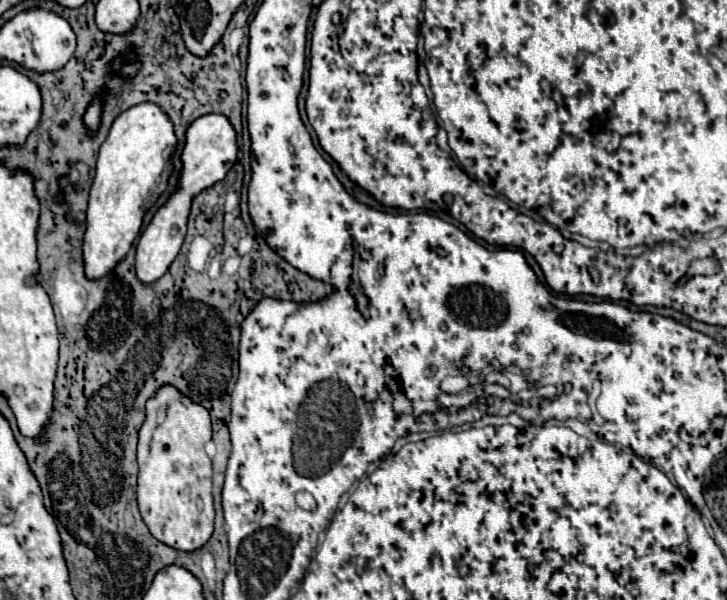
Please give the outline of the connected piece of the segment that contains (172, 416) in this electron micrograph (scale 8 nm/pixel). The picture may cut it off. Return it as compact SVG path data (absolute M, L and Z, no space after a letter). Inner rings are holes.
M162 384L152 398L146 400L146 420L138 436L138 506L150 534L176 550L198 550L208 542L214 530L214 500L212 500L212 462L204 450L212 438L210 414L202 404L192 402L174 384Z

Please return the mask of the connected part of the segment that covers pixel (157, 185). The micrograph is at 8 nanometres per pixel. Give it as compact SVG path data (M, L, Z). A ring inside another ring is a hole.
M144 102L122 112L98 152L96 174L90 188L86 212L84 262L88 278L102 278L126 256L134 238L140 234L144 212L164 192L168 182L168 148L176 146L174 126L156 104ZM164 176L164 180L162 180Z

